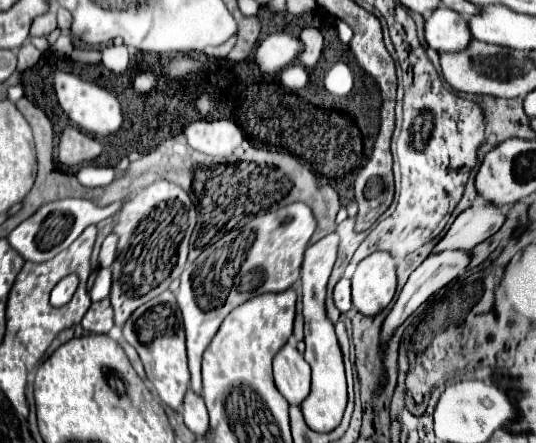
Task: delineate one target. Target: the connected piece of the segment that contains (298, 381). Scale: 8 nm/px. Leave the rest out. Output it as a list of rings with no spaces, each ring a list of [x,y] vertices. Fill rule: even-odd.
[[[285,345],[277,353],[273,359],[273,373],[275,385],[289,405],[301,405],[307,399],[311,387],[311,367],[295,347]]]

